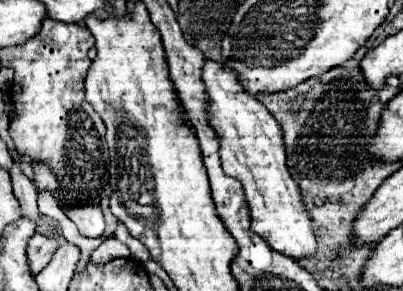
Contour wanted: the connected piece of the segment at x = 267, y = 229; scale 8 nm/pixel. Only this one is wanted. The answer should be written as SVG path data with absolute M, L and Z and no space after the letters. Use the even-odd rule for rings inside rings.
M206 58L202 66L202 82L206 86L206 120L218 134L220 160L228 176L236 178L242 188L250 208L252 230L262 236L270 248L290 256L294 260L310 258L316 250L316 238L312 228L312 218L302 202L300 188L290 178L288 166L284 162L284 142L282 128L276 118L266 110L266 106L250 92L238 84L234 70L226 70L216 60Z

